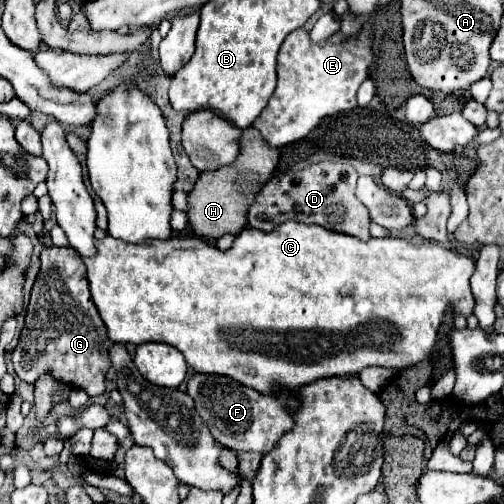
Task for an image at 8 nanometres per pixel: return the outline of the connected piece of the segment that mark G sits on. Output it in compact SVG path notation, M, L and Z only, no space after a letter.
M69 246L43 248L41 270L31 290L25 328L13 350L17 376L23 382L33 384L41 374L51 372L53 378L83 388L91 398L101 396L105 392L105 374L111 366L107 356L111 344L105 324L91 302L83 260Z

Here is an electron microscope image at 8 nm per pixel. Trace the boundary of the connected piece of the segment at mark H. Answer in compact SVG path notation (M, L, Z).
M249 126L241 132L239 138L239 158L231 166L221 166L219 170L205 170L199 174L193 190L187 194L189 226L201 238L221 238L223 234L239 234L247 224L247 208L253 204L261 186L269 180L271 172L277 166L279 152L261 138L259 130Z

